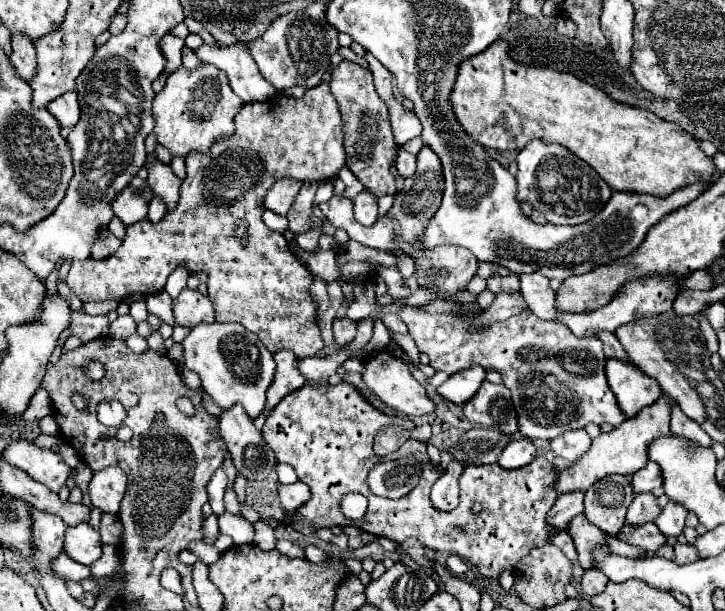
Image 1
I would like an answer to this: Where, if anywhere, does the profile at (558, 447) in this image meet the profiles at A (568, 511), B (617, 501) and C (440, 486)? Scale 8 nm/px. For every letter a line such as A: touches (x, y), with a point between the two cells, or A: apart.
A: apart
B: apart
C: apart

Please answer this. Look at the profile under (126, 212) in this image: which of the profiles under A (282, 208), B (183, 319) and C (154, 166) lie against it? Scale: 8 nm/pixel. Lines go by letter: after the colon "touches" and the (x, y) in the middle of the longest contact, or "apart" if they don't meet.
A: apart
B: apart
C: touches (150, 186)

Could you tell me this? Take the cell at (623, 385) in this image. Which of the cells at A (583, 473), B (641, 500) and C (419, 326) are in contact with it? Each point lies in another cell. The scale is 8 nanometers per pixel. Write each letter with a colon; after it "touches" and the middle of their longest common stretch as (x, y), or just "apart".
A: touches (642, 408)
B: apart
C: touches (611, 391)

